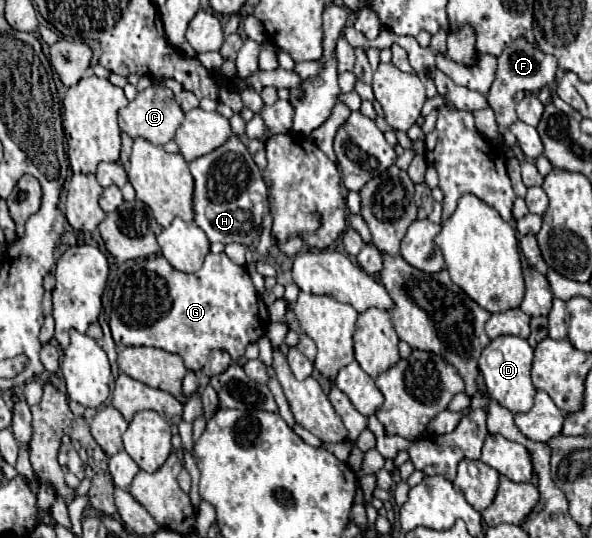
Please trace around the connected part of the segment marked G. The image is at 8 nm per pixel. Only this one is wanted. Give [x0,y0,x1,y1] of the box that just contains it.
[109,254,269,370]

